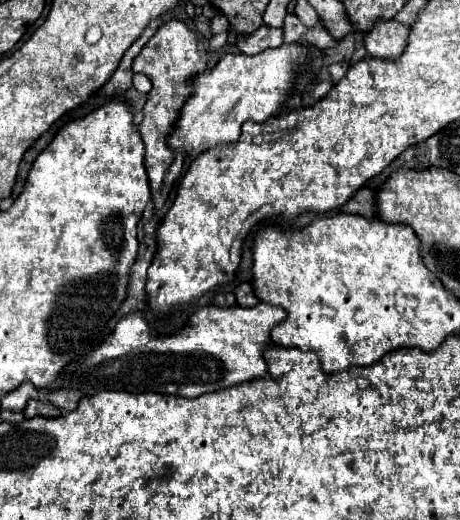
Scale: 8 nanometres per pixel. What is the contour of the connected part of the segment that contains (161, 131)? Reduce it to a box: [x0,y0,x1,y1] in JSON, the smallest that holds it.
[132,20,208,210]

